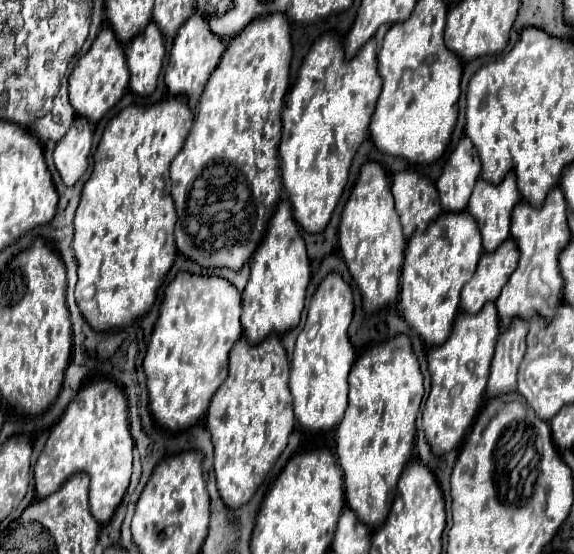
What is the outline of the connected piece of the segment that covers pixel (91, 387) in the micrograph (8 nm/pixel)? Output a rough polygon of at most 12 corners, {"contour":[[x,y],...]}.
{"contour":[[85,384],[33,468],[45,498],[91,478],[91,514],[109,522],[129,486],[123,388]]}

